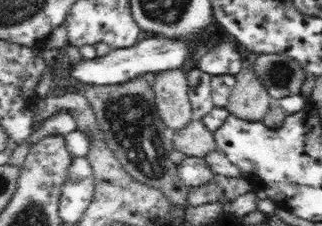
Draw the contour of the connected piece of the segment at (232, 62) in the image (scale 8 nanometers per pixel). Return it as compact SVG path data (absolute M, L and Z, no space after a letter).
M218 43L210 53L198 59L197 68L211 76L233 75L236 76L245 65L242 57L230 43Z

